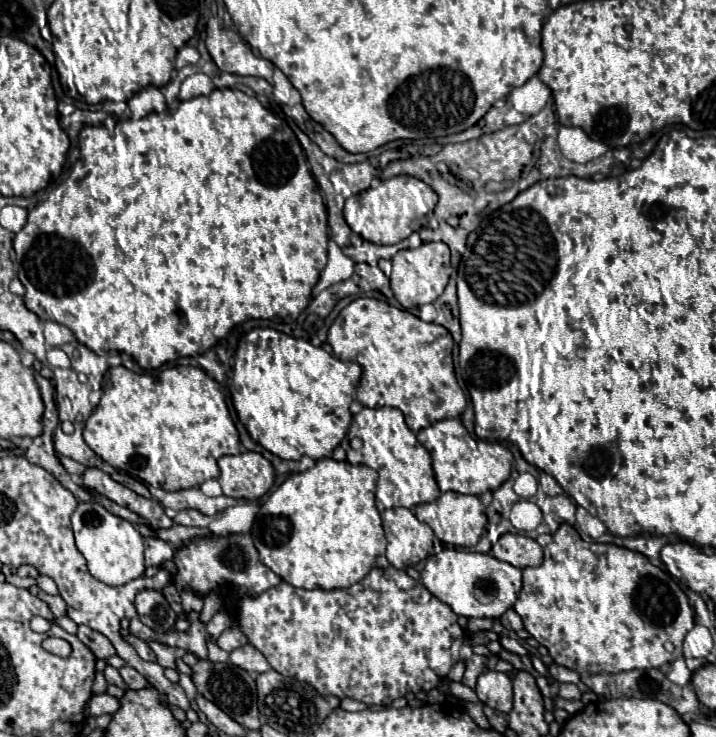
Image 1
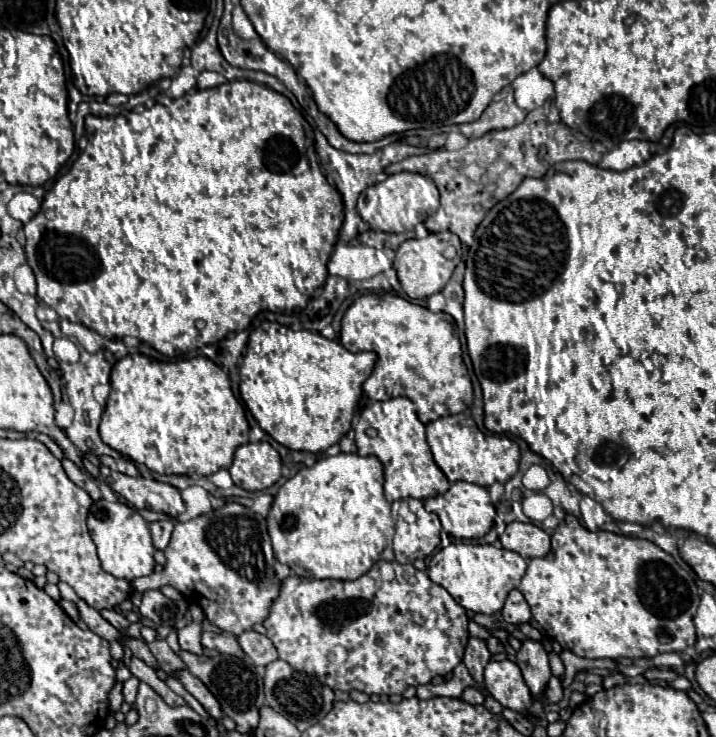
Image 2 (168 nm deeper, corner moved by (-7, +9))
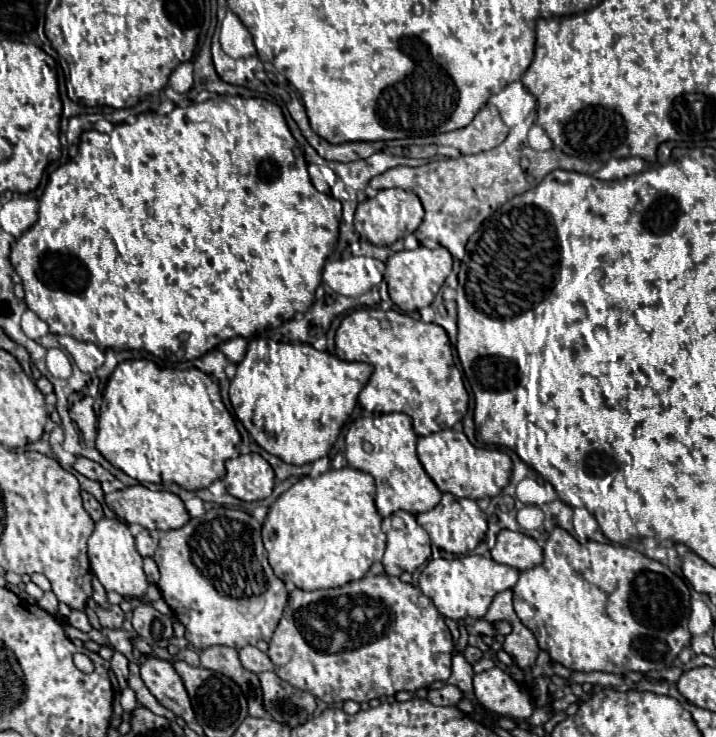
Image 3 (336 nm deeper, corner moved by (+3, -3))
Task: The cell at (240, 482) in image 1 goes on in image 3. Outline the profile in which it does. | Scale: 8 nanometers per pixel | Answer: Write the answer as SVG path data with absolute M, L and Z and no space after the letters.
M247 454L225 462L227 474L223 478L227 492L239 500L263 500L271 496L275 486L273 468L259 454Z

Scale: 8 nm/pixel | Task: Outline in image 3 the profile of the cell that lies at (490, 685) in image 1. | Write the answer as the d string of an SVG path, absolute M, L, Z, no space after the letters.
M491 668L473 676L473 688L477 700L491 712L509 716L515 720L527 720L533 712L533 704L527 692L501 668Z

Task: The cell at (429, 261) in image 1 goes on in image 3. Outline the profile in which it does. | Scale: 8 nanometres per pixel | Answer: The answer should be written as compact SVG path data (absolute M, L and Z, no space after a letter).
M419 246L413 252L409 252L409 250L395 252L387 260L387 270L385 270L383 276L385 276L385 282L389 286L391 300L403 312L413 312L413 310L419 310L423 306L429 306L433 302L435 294L443 286L449 272L451 272L451 254L449 254L447 248L439 246L437 250L429 250L425 246Z

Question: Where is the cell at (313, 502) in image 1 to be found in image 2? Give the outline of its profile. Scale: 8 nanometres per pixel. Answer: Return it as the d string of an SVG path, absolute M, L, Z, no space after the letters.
M337 454L317 460L311 468L299 470L277 492L267 514L267 530L275 556L303 578L335 578L357 580L381 556L383 548L392 544L395 522L391 518L391 504L383 496L383 466L375 456Z

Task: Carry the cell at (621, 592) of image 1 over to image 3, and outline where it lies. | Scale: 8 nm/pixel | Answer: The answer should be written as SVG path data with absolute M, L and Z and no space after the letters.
M555 528L545 544L543 564L521 572L513 588L513 604L521 622L537 636L539 648L547 650L551 660L577 672L653 672L665 670L689 646L689 586L673 574L665 564L647 558L645 554L589 541L581 544L563 528Z

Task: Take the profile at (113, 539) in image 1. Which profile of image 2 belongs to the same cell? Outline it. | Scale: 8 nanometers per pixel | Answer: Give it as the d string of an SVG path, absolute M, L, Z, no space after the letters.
M97 500L89 510L87 528L97 546L97 556L105 572L109 572L115 578L127 578L127 580L147 576L153 572L155 548L151 544L149 524L141 518L141 514L135 508L123 502L113 504L107 500Z

